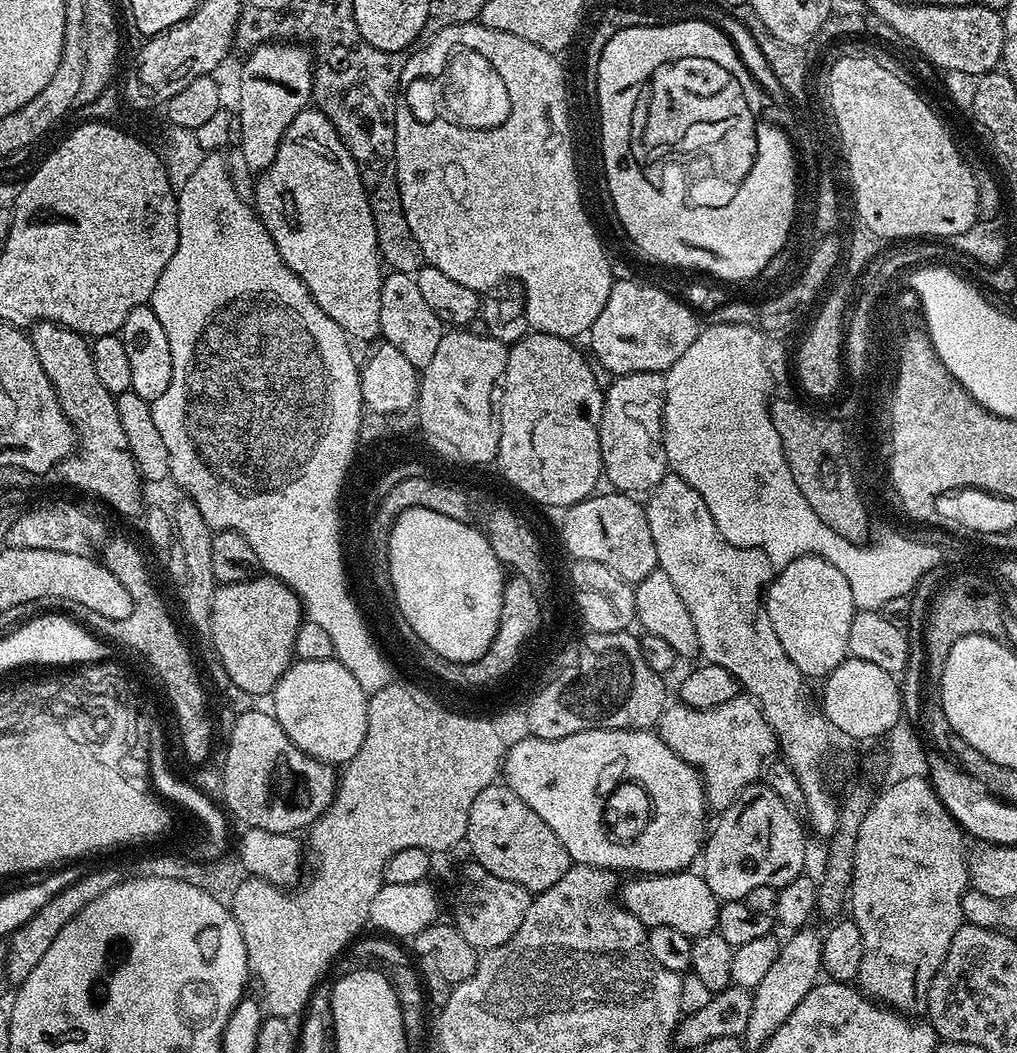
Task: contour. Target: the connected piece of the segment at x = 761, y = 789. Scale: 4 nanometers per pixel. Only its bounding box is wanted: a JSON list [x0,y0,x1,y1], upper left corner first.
[702,782,806,900]

